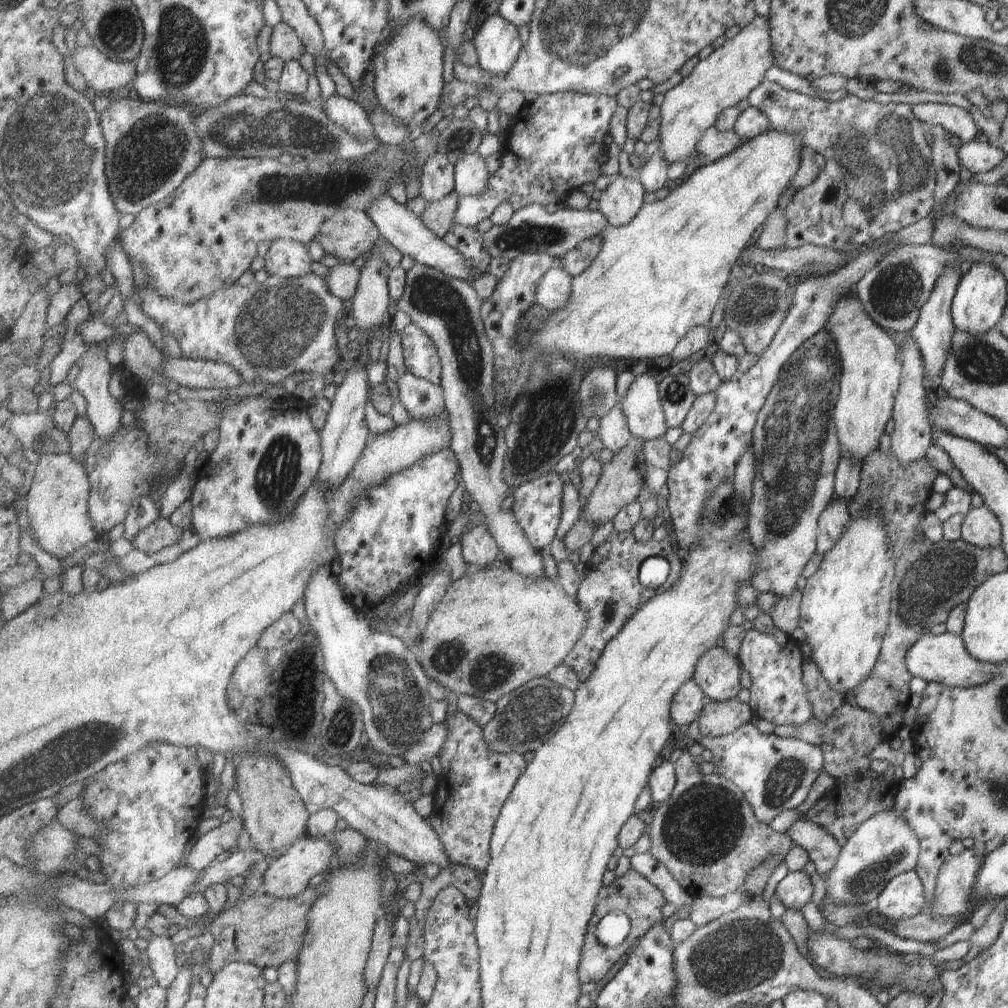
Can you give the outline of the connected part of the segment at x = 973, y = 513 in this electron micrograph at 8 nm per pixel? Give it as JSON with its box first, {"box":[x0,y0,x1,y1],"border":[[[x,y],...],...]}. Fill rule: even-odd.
{"box":[960,506,1001,549],"border":[[[985,506],[969,509],[961,523],[960,538],[980,549],[1000,546],[1001,533],[997,517]]]}

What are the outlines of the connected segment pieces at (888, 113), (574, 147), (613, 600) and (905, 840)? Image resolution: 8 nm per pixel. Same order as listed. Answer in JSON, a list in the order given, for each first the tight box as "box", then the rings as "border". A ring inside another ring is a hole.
[{"box":[744,79,936,263],"border":[[[763,79],[763,82],[748,96],[748,100],[744,106],[758,108],[768,118],[769,126],[797,135],[809,152],[817,152],[817,154],[821,154],[825,160],[824,167],[818,173],[818,178],[810,185],[796,188],[793,198],[784,210],[785,232],[783,236],[783,249],[797,248],[803,244],[825,246],[825,248],[831,248],[831,250],[837,250],[837,252],[845,254],[848,258],[848,263],[854,260],[854,258],[851,258],[850,254],[855,254],[855,250],[862,244],[869,244],[869,242],[873,242],[873,240],[877,240],[877,238],[882,238],[886,234],[888,235],[900,228],[905,228],[905,226],[909,226],[909,224],[913,224],[921,220],[921,218],[925,218],[932,210],[934,204],[932,194],[936,182],[935,171],[932,165],[932,152],[927,143],[925,143],[923,136],[925,128],[920,127],[920,121],[915,118],[910,105],[907,103],[877,103],[874,101],[864,101],[854,95],[848,94],[837,101],[823,101],[821,99],[802,95],[801,93],[797,93],[797,91],[783,89],[780,85],[777,85],[777,83],[769,81],[768,79]]]},{"box":[456,92,618,227],"border":[[[558,92],[546,95],[527,93],[525,103],[509,124],[506,139],[503,141],[500,167],[490,174],[489,186],[478,195],[463,195],[458,200],[456,224],[477,227],[487,220],[503,202],[510,202],[513,212],[530,204],[541,206],[565,204],[565,199],[573,192],[583,188],[587,182],[595,184],[601,178],[600,153],[605,145],[605,136],[611,130],[611,119],[618,108],[618,98],[609,95],[584,95],[580,92]]]},{"box":[564,529,684,682],"border":[[[614,529],[593,550],[577,592],[578,601],[588,612],[588,627],[575,648],[564,660],[565,664],[577,674],[579,682],[586,681],[591,676],[606,646],[619,634],[620,630],[623,630],[633,615],[656,594],[672,587],[680,579],[684,558],[682,557],[682,549],[678,545],[676,546],[673,546],[673,542],[669,538],[664,538],[661,541],[653,539],[646,543],[640,543],[635,540],[631,531],[622,533]],[[655,555],[663,556],[671,562],[669,580],[659,589],[643,586],[640,579],[641,565]]]},{"box":[825,810,918,905],"border":[[[895,810],[879,811],[864,820],[840,847],[835,866],[825,880],[825,895],[836,903],[873,905],[888,880],[913,871],[918,857],[918,838]]]}]

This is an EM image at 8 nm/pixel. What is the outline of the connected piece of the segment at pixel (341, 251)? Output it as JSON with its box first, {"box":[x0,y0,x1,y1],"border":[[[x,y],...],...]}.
{"box":[314,208,381,263],"border":[[[346,208],[345,211],[339,211],[338,214],[327,219],[314,240],[321,244],[326,254],[336,256],[340,262],[352,263],[355,258],[371,252],[371,248],[379,240],[379,234],[381,235],[378,226],[365,211]]]}

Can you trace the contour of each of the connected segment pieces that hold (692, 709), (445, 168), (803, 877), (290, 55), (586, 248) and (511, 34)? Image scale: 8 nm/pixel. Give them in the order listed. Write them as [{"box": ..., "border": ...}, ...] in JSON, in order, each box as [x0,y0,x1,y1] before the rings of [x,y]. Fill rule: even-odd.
[{"box":[671,678,706,727],"border":[[[694,678],[683,684],[671,705],[671,716],[675,726],[685,727],[699,720],[706,698],[706,693]]]},{"box":[422,153,455,202],"border":[[[435,153],[422,168],[422,195],[435,202],[455,191],[455,165],[444,154]]]},{"box":[774,871,812,910],"border":[[[805,871],[787,873],[779,880],[774,893],[778,896],[784,908],[799,910],[801,906],[809,902],[811,898],[812,885]]]},{"box":[269,21,306,61],"border":[[[285,21],[273,28],[269,41],[270,54],[286,61],[297,61],[306,52],[305,45]]]},{"box":[561,235,603,277],"border":[[[601,235],[594,236],[579,243],[573,250],[570,250],[561,262],[562,266],[572,277],[583,274],[598,258],[602,251],[603,237]]]},{"box":[473,12,524,75],"border":[[[489,12],[473,38],[479,66],[485,72],[506,75],[517,64],[524,45],[517,29],[500,12]]]}]

